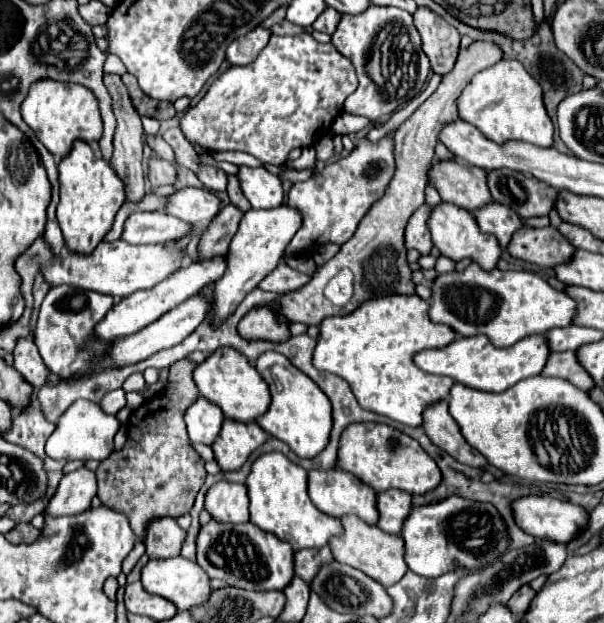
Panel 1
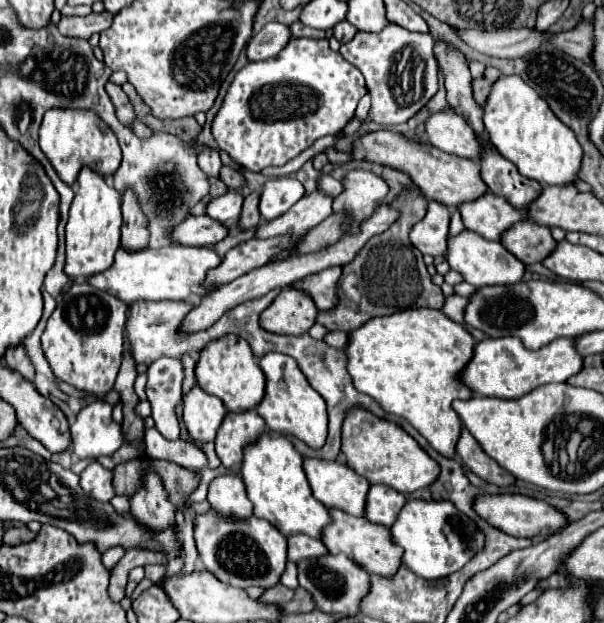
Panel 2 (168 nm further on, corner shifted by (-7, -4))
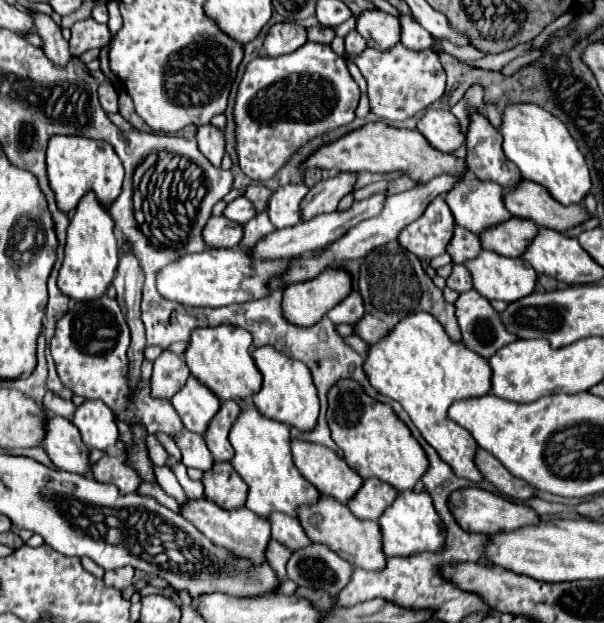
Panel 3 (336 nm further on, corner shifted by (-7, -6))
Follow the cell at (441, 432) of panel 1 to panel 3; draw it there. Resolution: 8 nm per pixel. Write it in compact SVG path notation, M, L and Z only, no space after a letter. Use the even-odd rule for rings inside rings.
M478 447L476 455L474 455L474 463L476 463L478 471L482 473L482 477L486 481L490 481L500 493L504 493L508 497L514 497L514 499L520 499L520 501L534 495L534 489L528 483L524 483L522 479L508 473L504 469L504 465L500 465L500 461L494 459L488 451Z

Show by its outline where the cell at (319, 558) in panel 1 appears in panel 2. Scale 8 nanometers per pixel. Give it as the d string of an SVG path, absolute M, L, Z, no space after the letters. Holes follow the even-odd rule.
M292 535L288 537L288 557L296 563L304 557L318 557L328 553L320 539L312 539L308 535Z

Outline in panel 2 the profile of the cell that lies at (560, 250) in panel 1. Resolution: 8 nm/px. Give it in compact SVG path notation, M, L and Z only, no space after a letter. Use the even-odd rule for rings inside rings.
M522 219L510 229L506 229L500 243L512 255L516 255L518 261L522 261L524 265L532 265L540 263L548 253L552 253L556 241L550 235L548 227L538 225L530 219Z

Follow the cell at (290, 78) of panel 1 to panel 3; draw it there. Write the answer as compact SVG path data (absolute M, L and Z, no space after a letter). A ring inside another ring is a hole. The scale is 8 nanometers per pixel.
M304 43L284 57L256 57L246 65L234 103L240 169L258 183L272 179L314 137L354 121L360 89L330 45Z

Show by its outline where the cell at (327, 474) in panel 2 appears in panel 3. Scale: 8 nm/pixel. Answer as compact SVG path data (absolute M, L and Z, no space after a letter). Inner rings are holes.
M294 439L292 459L296 469L318 489L320 495L334 497L342 505L348 505L364 483L364 479L328 447Z

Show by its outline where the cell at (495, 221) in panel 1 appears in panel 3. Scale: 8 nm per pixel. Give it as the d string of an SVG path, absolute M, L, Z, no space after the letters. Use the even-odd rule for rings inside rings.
M466 175L446 195L446 203L456 219L456 225L482 235L486 229L504 223L512 215L504 207L504 189L492 181L480 181Z

